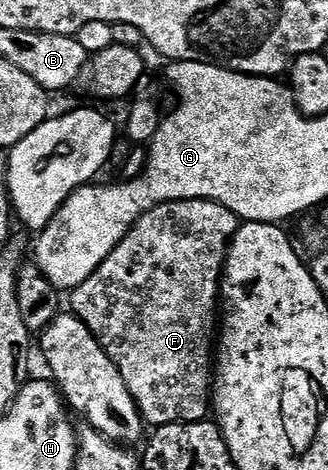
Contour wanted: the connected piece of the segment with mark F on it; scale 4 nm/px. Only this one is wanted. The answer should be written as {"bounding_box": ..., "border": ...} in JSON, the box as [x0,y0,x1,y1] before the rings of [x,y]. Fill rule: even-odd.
{"bounding_box":[71,198,239,428],"border":[[[192,198],[191,200],[179,200],[178,202],[164,202],[149,210],[141,216],[141,219],[131,227],[123,236],[123,240],[110,254],[103,264],[83,284],[79,284],[71,292],[73,298],[72,313],[77,319],[99,340],[103,352],[111,356],[115,368],[119,368],[119,376],[123,376],[123,384],[131,392],[135,404],[141,413],[141,419],[150,427],[156,428],[175,424],[176,422],[203,422],[211,414],[211,387],[215,377],[215,331],[219,326],[219,299],[221,297],[221,279],[225,272],[225,257],[229,254],[229,243],[237,235],[239,219],[232,214],[223,204],[212,202],[206,198]]]}

